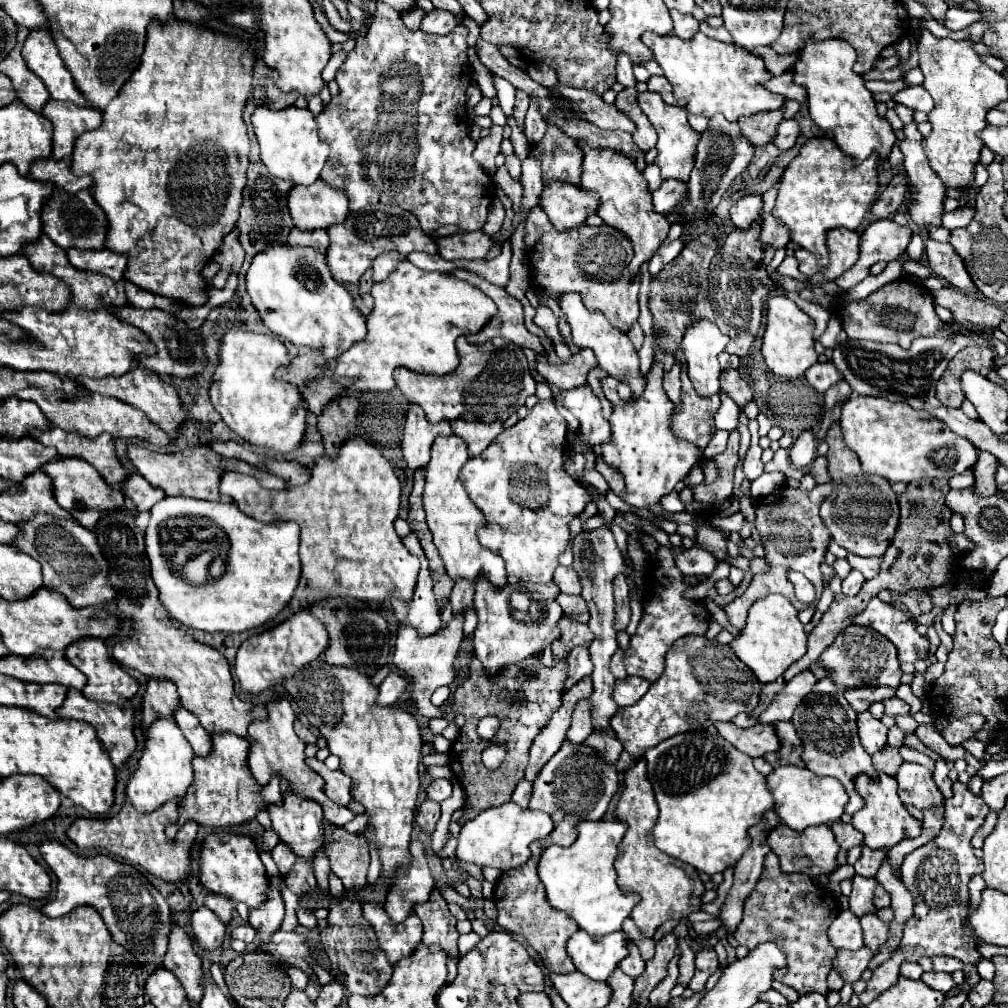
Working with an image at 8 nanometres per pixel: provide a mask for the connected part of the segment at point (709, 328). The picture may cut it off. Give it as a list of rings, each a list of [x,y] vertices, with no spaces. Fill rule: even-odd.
[[[698,319],[690,323],[684,333],[682,349],[688,361],[690,381],[698,395],[714,395],[720,391],[718,353],[728,345],[728,335],[724,335],[716,323],[710,319]]]

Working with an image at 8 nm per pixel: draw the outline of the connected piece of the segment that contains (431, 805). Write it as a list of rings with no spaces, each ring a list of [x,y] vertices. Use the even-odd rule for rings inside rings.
[[[422,801],[422,805],[416,811],[418,825],[428,833],[434,831],[438,817],[440,817],[440,803],[436,803],[436,801]]]

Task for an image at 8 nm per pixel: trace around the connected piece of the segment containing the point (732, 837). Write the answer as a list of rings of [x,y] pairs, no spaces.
[[[702,729],[692,733],[680,733],[670,739],[664,739],[656,747],[650,747],[644,753],[648,779],[654,787],[654,795],[660,807],[658,821],[652,829],[654,845],[670,857],[676,857],[706,875],[722,873],[728,865],[734,865],[742,857],[742,839],[746,849],[750,845],[748,827],[758,823],[762,813],[774,807],[772,793],[768,791],[766,777],[760,775],[754,765],[752,757],[740,753],[732,743],[720,737],[714,729]]]

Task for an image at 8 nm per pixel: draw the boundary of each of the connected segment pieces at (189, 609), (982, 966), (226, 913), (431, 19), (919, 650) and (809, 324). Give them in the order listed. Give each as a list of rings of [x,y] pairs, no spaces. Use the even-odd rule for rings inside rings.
[[[164,497],[156,507],[152,507],[152,519],[146,529],[146,555],[150,559],[150,571],[152,579],[160,591],[162,605],[170,611],[174,619],[178,619],[186,627],[194,627],[206,633],[240,633],[246,629],[254,629],[278,615],[278,611],[292,599],[294,589],[300,579],[300,557],[298,557],[298,539],[300,539],[300,527],[296,521],[274,521],[274,523],[260,523],[248,515],[244,515],[234,503],[210,503],[210,501],[198,501],[198,499],[186,499],[186,497]],[[202,521],[214,521],[212,523],[212,539],[210,539],[210,527]],[[188,531],[206,531],[206,543],[220,543],[222,553],[228,553],[228,567],[216,583],[204,585],[188,585],[184,579],[176,579],[164,555],[160,555],[160,537],[162,537],[162,549],[164,543],[186,543],[192,539]]]
[[[982,958],[977,964],[977,971],[982,979],[992,981],[995,975],[994,964],[990,960]]]
[[[208,893],[204,905],[206,905],[208,909],[212,909],[216,915],[220,915],[220,919],[228,925],[228,923],[230,923],[230,917],[232,917],[232,911],[234,911],[234,907],[236,907],[236,901],[234,901],[234,899],[228,899],[228,895]]]
[[[434,9],[434,11],[426,13],[420,29],[426,31],[426,33],[430,33],[430,35],[448,35],[456,25],[458,23],[456,23],[456,17],[452,13]]]
[[[874,597],[868,607],[852,619],[856,625],[872,627],[888,641],[892,641],[898,649],[900,663],[914,663],[916,659],[924,659],[928,655],[928,639],[918,635],[916,623],[912,617],[892,603],[884,603]]]
[[[784,295],[768,297],[766,309],[766,331],[760,349],[762,357],[776,375],[784,379],[798,379],[810,365],[818,361],[818,355],[814,351],[814,319]]]

